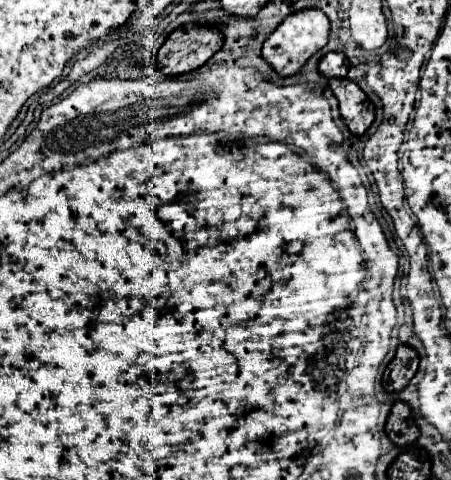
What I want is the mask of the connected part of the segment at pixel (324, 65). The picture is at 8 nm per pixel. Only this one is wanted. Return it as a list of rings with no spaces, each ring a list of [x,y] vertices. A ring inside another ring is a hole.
[[[326,53],[318,67],[324,77],[332,79],[332,77],[346,77],[350,63],[342,53]]]

